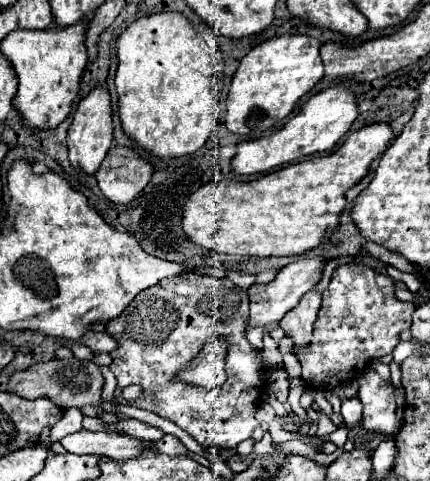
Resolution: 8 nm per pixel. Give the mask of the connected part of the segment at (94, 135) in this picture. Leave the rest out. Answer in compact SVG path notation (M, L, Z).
M106 87L92 89L76 107L68 129L68 159L72 167L80 167L86 175L96 175L112 147L112 107Z

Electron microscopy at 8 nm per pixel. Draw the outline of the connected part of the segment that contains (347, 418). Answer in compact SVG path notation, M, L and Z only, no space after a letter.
M358 397L352 399L344 399L342 401L342 417L344 417L344 425L346 429L354 429L356 425L360 425L360 417L362 417L362 405Z

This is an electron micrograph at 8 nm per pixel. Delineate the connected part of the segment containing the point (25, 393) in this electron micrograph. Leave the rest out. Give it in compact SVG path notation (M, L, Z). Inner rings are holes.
M72 357L72 359L52 359L48 363L36 363L24 371L12 373L8 381L8 393L14 393L24 399L44 397L54 401L60 409L70 409L70 407L98 405L102 401L100 397L102 385L104 385L104 377L96 363Z

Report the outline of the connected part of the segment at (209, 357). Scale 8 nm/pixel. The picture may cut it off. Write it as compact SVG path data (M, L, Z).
M210 337L210 341L204 345L198 357L184 369L184 373L180 373L180 379L206 389L220 389L220 385L224 385L226 381L224 373L226 351L228 345L224 345L222 337Z

